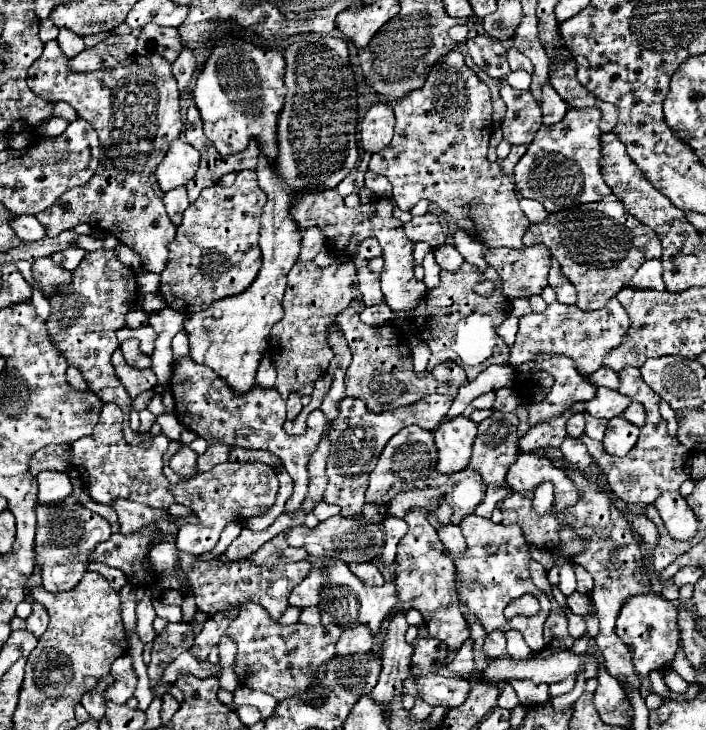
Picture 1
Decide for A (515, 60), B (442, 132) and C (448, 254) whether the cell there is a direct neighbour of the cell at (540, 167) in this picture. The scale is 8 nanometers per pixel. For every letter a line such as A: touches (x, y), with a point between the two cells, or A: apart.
A: apart
B: touches (516, 187)
C: apart

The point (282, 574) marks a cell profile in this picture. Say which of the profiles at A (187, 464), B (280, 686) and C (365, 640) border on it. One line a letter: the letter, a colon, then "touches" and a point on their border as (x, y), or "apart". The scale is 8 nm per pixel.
A: touches (188, 552)
B: touches (258, 605)
C: apart

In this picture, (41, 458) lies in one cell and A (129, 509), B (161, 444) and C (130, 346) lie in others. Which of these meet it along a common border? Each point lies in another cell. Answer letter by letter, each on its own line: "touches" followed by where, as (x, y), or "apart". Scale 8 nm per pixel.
A: apart
B: touches (71, 455)
C: apart

